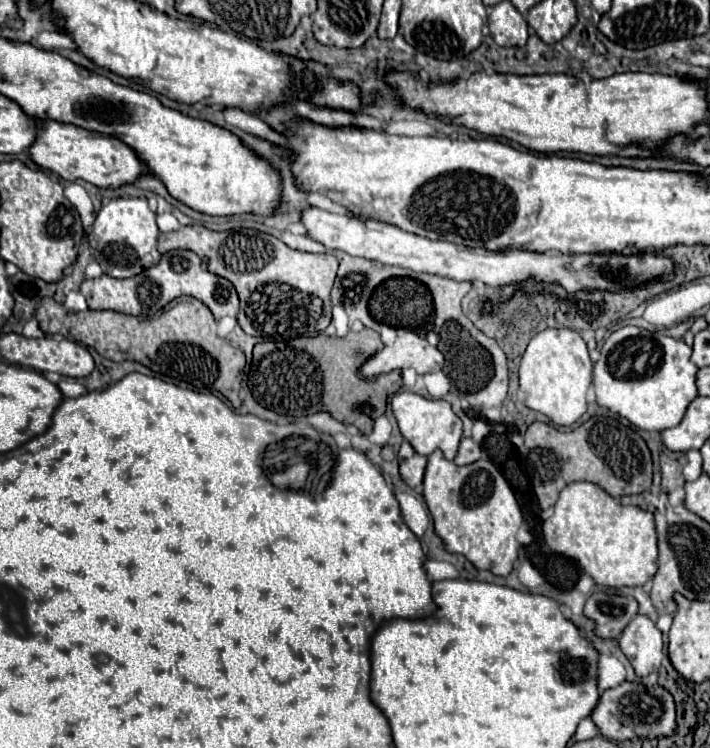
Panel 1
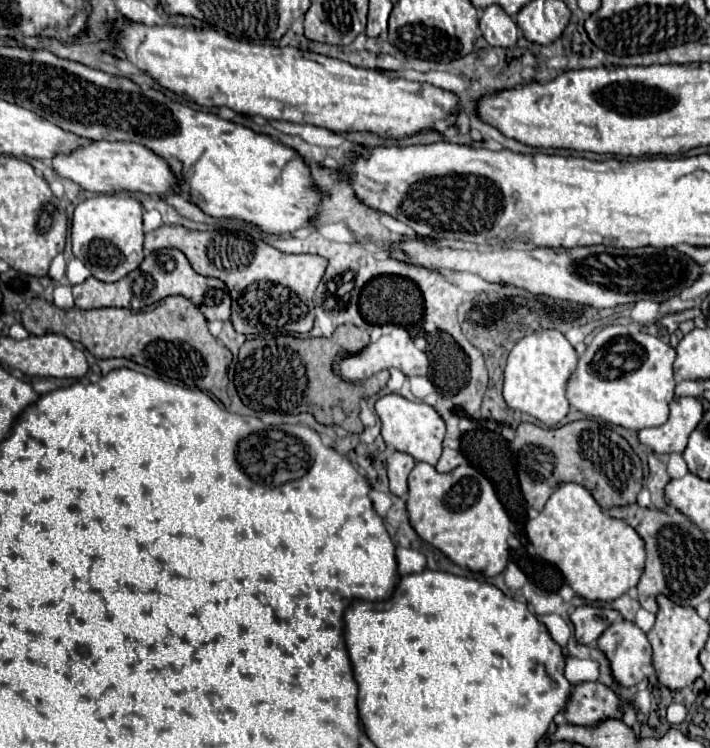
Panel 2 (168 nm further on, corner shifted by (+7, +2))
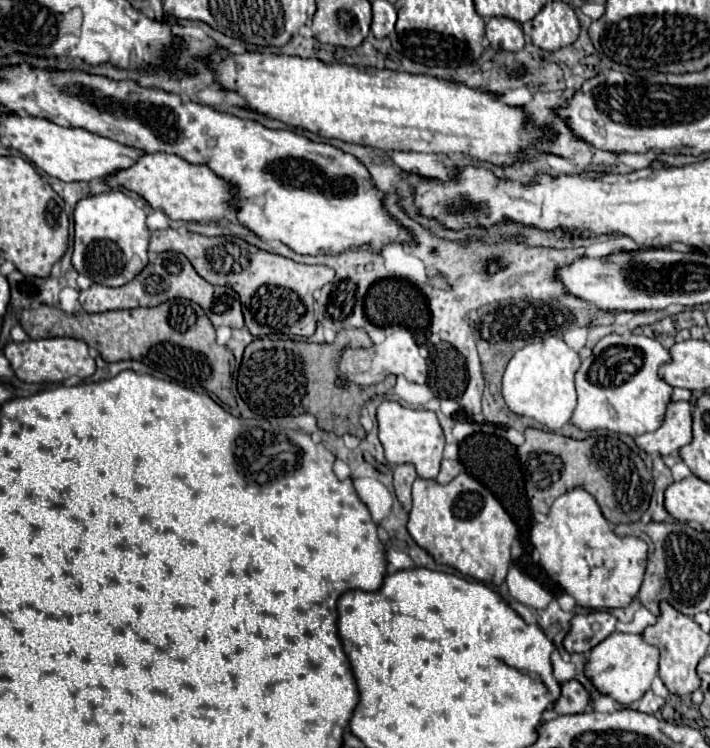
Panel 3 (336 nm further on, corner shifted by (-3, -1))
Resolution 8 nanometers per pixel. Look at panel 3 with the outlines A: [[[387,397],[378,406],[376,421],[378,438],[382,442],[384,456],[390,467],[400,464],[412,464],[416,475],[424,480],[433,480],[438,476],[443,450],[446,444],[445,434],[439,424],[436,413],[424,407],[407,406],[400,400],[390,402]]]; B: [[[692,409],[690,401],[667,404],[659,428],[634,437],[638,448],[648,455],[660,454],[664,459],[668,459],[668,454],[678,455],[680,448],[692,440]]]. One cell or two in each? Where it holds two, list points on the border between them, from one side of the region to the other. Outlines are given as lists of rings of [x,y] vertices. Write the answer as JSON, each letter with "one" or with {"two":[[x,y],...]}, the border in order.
{"A":"one","B":"one"}

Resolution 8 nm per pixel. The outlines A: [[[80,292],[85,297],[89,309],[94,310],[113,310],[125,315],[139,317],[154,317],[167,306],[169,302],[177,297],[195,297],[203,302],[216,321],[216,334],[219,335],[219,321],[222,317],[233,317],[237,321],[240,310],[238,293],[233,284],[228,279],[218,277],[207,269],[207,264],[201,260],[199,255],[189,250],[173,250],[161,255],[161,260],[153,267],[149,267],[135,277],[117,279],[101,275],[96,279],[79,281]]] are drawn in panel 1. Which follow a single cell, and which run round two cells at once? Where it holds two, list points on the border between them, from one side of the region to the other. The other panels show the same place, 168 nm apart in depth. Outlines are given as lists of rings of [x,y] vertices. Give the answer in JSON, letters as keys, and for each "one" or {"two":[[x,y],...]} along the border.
{"A":"one"}

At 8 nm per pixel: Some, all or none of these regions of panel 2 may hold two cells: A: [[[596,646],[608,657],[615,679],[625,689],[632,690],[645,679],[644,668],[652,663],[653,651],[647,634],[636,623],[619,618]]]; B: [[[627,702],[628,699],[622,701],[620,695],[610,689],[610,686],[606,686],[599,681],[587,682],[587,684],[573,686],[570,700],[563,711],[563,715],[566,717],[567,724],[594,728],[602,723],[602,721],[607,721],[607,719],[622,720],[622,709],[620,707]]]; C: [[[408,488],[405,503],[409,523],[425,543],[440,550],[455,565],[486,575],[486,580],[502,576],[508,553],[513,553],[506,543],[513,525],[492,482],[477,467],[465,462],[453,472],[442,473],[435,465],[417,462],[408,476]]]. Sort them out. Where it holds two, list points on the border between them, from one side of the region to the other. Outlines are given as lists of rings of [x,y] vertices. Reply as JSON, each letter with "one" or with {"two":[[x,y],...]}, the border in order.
{"A":"one","B":"one","C":"one"}

